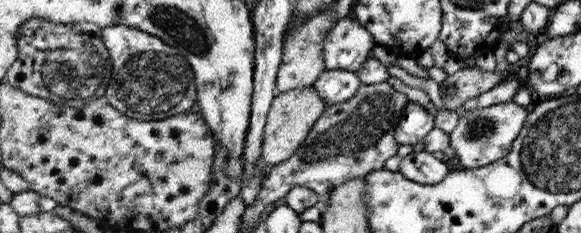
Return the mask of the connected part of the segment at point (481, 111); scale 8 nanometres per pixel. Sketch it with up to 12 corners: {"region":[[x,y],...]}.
{"region":[[513,102],[459,110],[449,134],[463,169],[502,159],[527,120]]}

